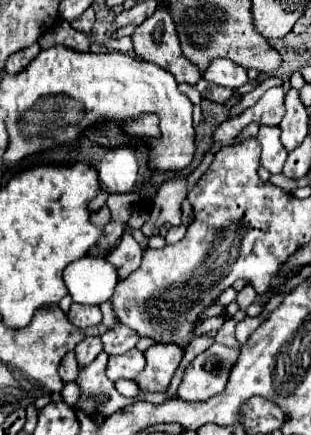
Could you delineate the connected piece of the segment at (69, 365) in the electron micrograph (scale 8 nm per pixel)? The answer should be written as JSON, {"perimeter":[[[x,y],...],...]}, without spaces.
{"perimeter":[[[68,352],[64,356],[64,360],[60,362],[60,378],[64,382],[74,382],[76,376],[78,376],[78,370],[80,370],[80,366],[78,366],[78,362],[74,358],[74,352]]]}

